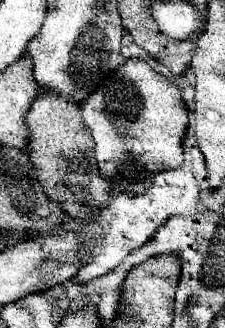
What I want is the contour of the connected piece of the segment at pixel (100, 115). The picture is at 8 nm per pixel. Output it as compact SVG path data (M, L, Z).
M129 58L125 64L113 70L109 78L93 94L89 94L89 98L81 104L81 110L83 110L83 122L89 128L89 134L93 136L95 142L95 160L99 164L99 170L107 178L113 178L111 188L125 194L137 194L143 192L147 184L151 184L151 178L145 178L145 170L149 174L155 174L165 168L181 166L183 162L181 140L187 130L187 118L189 118L183 92L177 84L169 82L163 74L155 72L143 58Z

